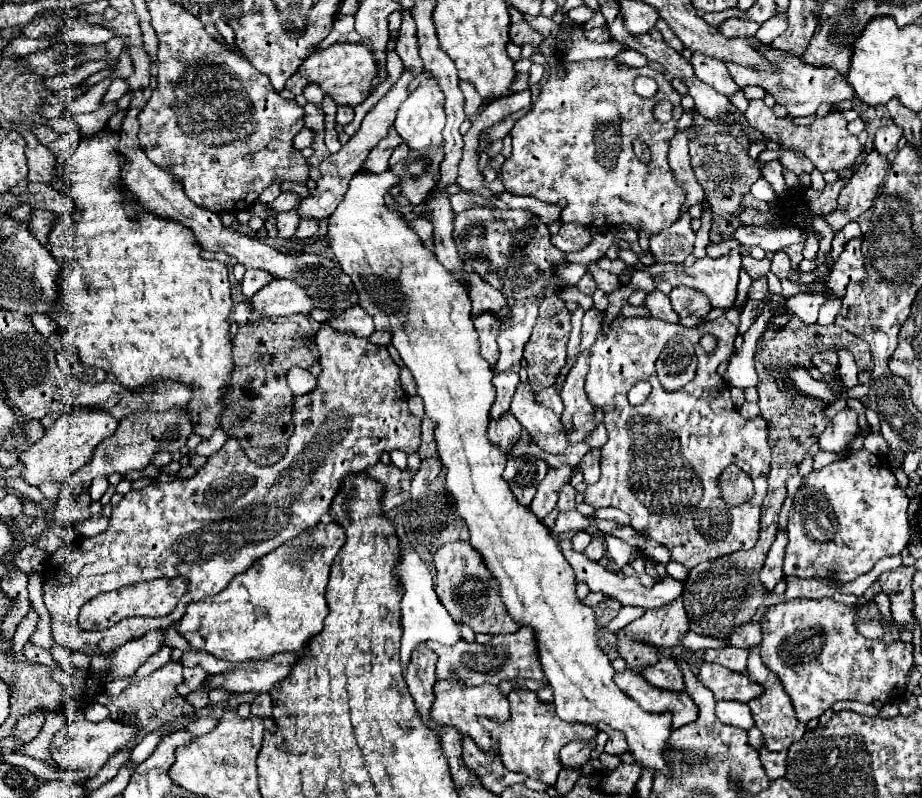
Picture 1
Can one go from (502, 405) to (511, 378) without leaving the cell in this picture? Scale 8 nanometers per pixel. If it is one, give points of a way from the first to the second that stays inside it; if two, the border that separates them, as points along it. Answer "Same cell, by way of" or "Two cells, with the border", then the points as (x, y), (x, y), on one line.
Same cell, by way of (509, 392)

